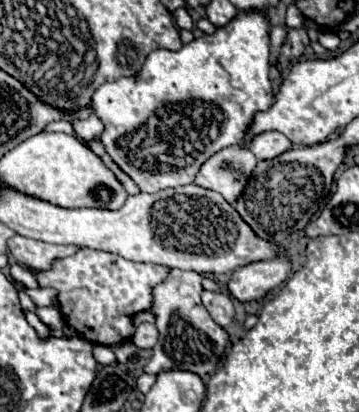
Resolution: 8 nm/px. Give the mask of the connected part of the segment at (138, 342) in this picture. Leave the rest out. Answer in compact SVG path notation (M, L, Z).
M143 322L143 324L137 326L137 330L135 330L131 340L133 340L133 344L137 348L151 350L155 346L155 342L157 342L157 328L153 324L149 324L149 322Z

